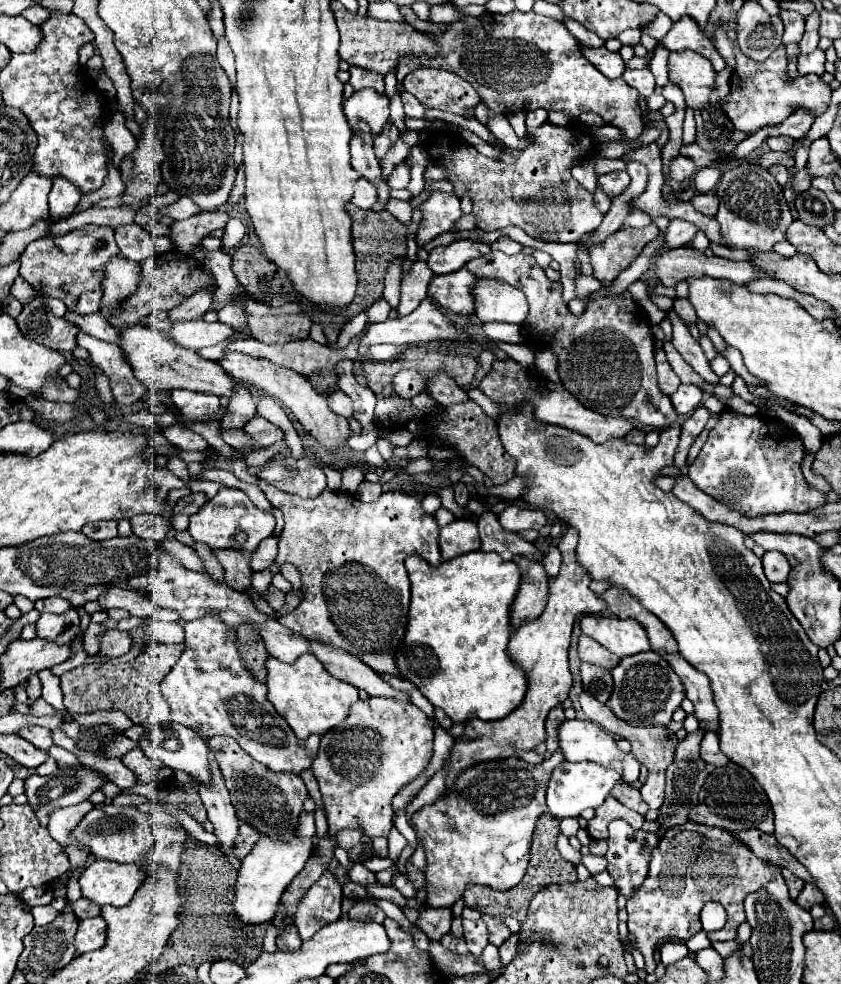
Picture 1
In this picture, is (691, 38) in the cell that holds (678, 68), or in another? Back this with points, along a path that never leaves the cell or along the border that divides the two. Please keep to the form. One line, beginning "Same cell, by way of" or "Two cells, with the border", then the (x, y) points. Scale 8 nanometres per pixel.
Two cells, with the border (671, 52), (691, 50), (695, 53), (700, 53), (712, 63), (714, 70), (717, 72)

